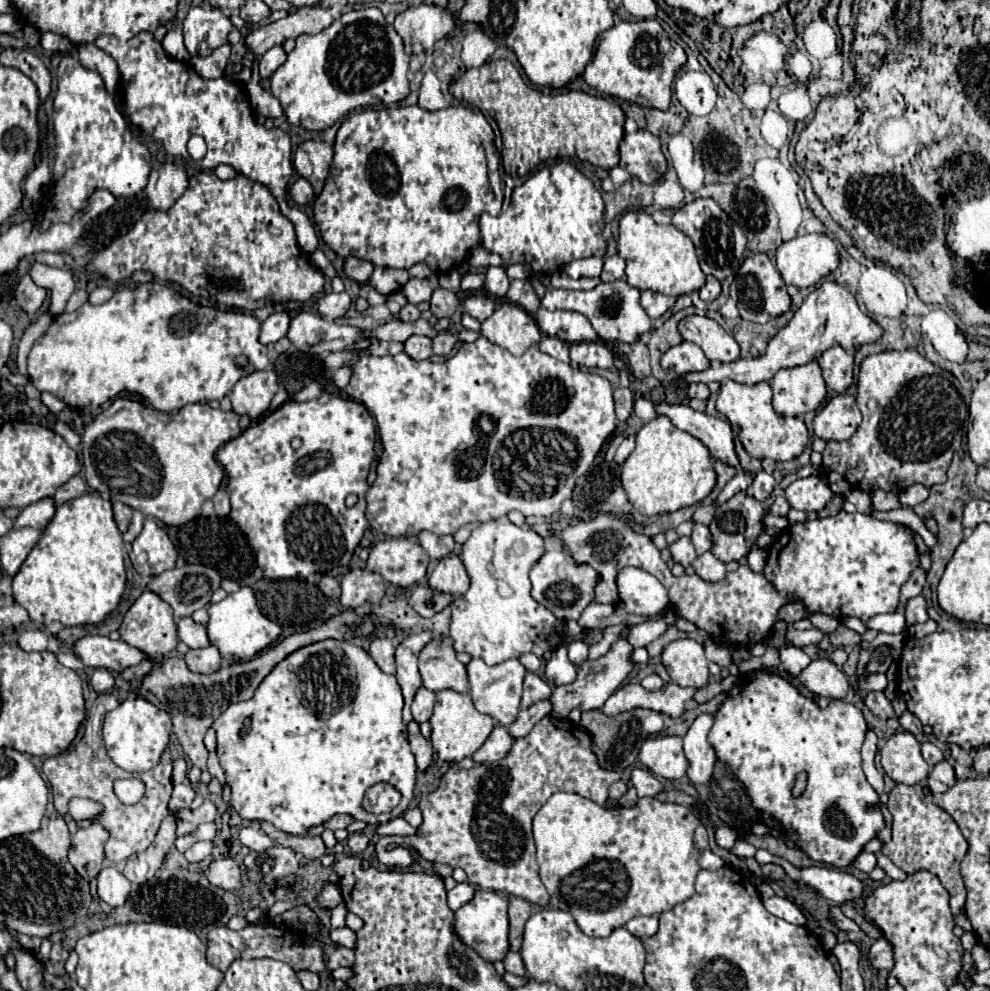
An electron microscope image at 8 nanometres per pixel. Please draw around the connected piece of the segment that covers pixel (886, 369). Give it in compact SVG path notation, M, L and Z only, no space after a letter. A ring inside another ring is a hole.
M916 349L882 351L876 355L868 355L860 365L856 401L862 411L862 423L848 441L826 443L826 449L822 453L822 467L826 471L840 473L852 487L866 493L874 489L900 493L914 483L922 483L926 487L944 483L952 455L962 443L964 421L968 419L968 407L956 391L954 377L950 371L930 363ZM870 399L878 403L876 411L868 407Z

